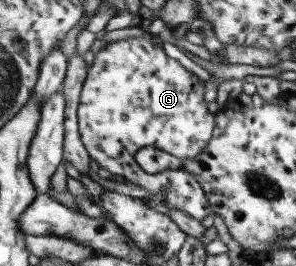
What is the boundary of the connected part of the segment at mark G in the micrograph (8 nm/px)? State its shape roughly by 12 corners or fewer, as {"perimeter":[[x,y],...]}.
{"perimeter":[[153,45],[95,53],[79,135],[99,168],[201,221],[185,168],[151,174],[153,146],[192,163],[215,130],[205,81]]}

